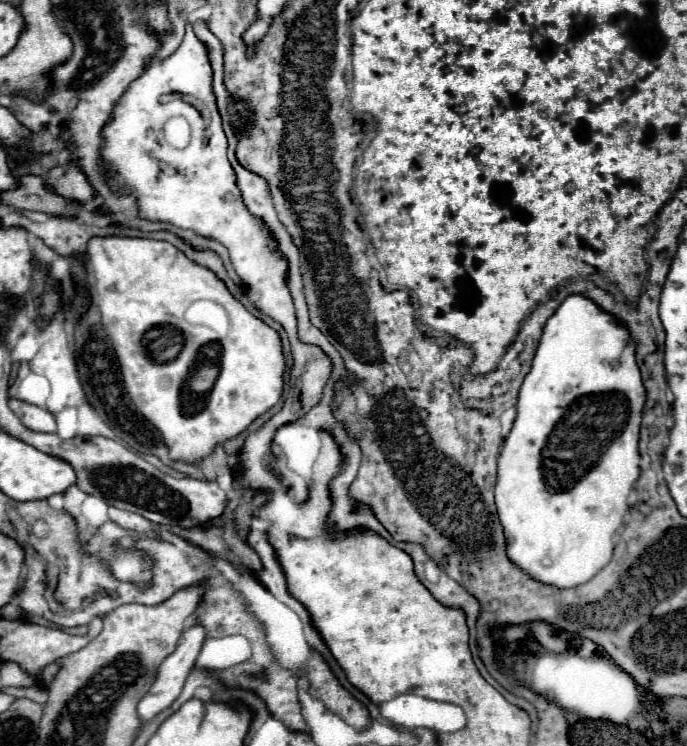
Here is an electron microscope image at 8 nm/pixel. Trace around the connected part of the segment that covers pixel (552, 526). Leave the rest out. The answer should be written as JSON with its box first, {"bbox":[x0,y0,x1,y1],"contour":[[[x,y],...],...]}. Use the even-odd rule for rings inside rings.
{"bbox":[494,294,646,588],"contour":[[[570,294],[560,308],[548,318],[544,326],[544,334],[540,338],[540,344],[534,354],[532,368],[528,376],[524,378],[518,394],[518,414],[512,424],[512,430],[504,442],[504,448],[498,458],[498,472],[496,472],[496,486],[494,486],[494,500],[496,500],[496,510],[500,524],[504,528],[506,536],[506,556],[522,568],[528,576],[534,576],[534,580],[542,584],[550,584],[556,588],[574,588],[590,578],[594,578],[612,558],[612,548],[614,548],[614,534],[622,528],[622,518],[628,512],[628,494],[632,492],[638,476],[640,476],[640,452],[638,452],[638,430],[640,430],[640,420],[642,420],[642,408],[646,400],[646,390],[642,386],[642,378],[636,366],[636,356],[634,356],[636,344],[630,338],[630,332],[626,324],[618,322],[612,314],[600,310],[592,300],[584,298],[582,294]]]}

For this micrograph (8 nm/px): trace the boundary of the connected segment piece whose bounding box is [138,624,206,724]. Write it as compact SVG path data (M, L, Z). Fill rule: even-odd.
M196 624L196 626L190 626L188 630L184 630L182 640L180 640L180 644L176 646L176 650L160 664L158 676L156 676L156 680L154 680L150 692L138 702L138 718L140 718L140 724L146 724L146 722L154 720L162 710L166 710L166 708L178 698L178 694L182 692L182 686L184 686L188 674L190 674L192 668L194 668L196 656L200 654L200 648L202 648L204 640L206 640L206 630L204 630L202 626Z

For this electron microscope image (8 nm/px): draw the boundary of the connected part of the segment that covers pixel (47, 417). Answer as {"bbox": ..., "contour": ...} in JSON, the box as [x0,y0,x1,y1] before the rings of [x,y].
{"bbox":[8,398,56,432],"contour":[[[10,398],[8,404],[10,404],[10,410],[20,418],[20,422],[26,428],[30,428],[34,432],[56,432],[56,420],[48,410],[26,404],[16,398]]]}

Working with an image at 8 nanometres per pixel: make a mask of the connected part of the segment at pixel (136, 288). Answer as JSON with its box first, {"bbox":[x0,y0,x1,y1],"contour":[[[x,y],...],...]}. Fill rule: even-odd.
{"bbox":[88,238,284,464],"contour":[[[92,238],[88,242],[88,254],[90,254],[90,266],[96,274],[96,292],[98,292],[98,306],[100,306],[100,314],[102,314],[102,322],[106,328],[106,334],[112,340],[114,352],[118,356],[120,368],[122,368],[122,378],[126,384],[126,390],[132,398],[132,402],[136,404],[136,408],[162,432],[162,438],[170,450],[170,458],[172,460],[182,460],[182,462],[190,462],[190,464],[198,464],[204,456],[208,456],[216,444],[222,444],[224,440],[230,440],[234,436],[238,436],[254,418],[258,418],[260,414],[264,414],[268,408],[272,408],[280,396],[282,396],[282,374],[284,374],[284,354],[282,354],[282,342],[276,330],[272,330],[270,326],[266,326],[260,318],[252,316],[224,286],[222,280],[216,278],[214,272],[210,272],[208,268],[202,268],[198,264],[194,264],[192,260],[188,260],[178,248],[174,248],[170,242],[160,242],[160,240],[148,240],[148,238]],[[198,300],[212,300],[212,302],[220,302],[218,306],[224,310],[224,316],[228,316],[228,326],[224,328],[208,328],[208,326],[194,326],[188,322],[186,312],[188,308],[198,302]],[[212,344],[212,352],[218,352],[218,378],[214,380],[214,392],[194,392],[190,388],[190,378],[192,378],[192,370],[194,370],[194,362],[200,354],[200,348]]]}

